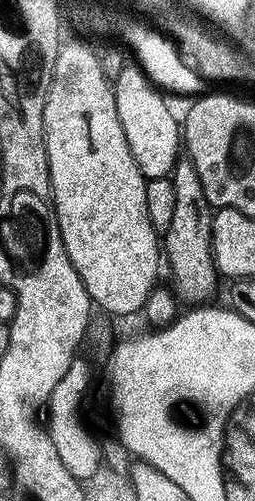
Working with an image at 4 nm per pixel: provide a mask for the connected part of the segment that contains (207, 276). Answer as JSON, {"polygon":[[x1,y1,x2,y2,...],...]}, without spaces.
{"polygon":[[181,155,175,163,171,174,171,180,175,189,175,208,173,217,166,232,163,234,163,249,165,257,169,259,171,275,175,281,173,292,180,302,187,305,203,305,215,295,215,286,221,282,219,270,215,267,215,254,211,248,211,217,213,208,210,201,205,197,205,189,201,189,201,177,197,177,197,169,190,158]]}

